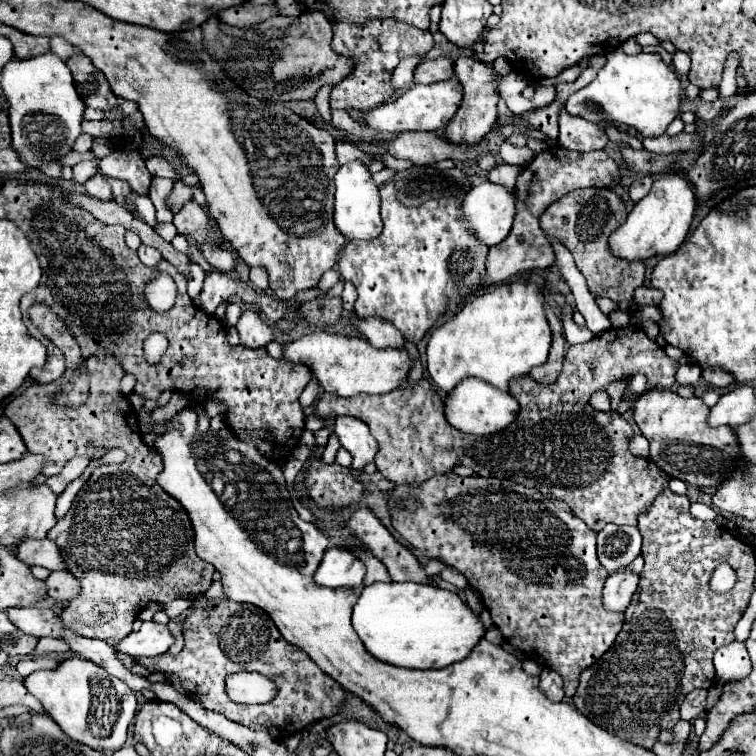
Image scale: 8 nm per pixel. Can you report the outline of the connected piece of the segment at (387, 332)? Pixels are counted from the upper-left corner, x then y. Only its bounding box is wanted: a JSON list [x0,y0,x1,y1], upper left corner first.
[358,317,404,349]

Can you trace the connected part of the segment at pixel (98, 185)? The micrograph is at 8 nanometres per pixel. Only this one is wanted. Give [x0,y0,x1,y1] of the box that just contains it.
[84,175,112,201]

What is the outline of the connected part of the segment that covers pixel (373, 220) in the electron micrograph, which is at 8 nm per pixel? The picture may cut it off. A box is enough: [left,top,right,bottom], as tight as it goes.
[334,161,382,239]

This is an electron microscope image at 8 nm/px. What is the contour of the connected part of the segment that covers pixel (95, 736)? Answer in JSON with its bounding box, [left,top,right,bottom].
[24,659,136,751]

